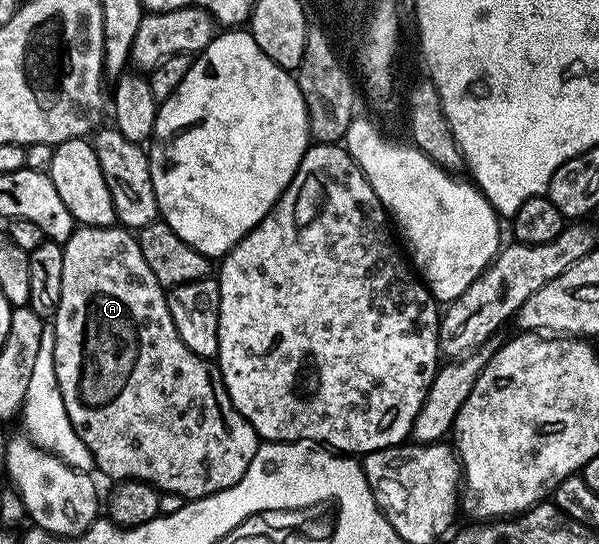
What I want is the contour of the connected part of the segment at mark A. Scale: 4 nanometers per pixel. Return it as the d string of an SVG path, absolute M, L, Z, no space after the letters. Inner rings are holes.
M96 226L75 227L72 235L62 245L64 254L64 279L60 289L60 302L56 314L52 318L54 330L54 365L56 366L56 382L60 386L60 398L64 398L64 410L68 410L68 418L80 434L80 442L88 446L94 459L95 469L111 481L139 480L148 482L159 492L180 494L189 502L211 496L217 492L228 492L236 482L244 478L248 466L252 466L252 458L256 458L256 450L260 443L258 432L232 406L232 398L228 398L228 390L222 381L222 374L211 361L203 356L192 354L188 346L184 346L184 338L176 334L176 322L172 322L172 314L168 310L166 292L160 282L156 282L156 274L144 262L144 254L140 254L138 237L133 231L121 226L97 228Z

